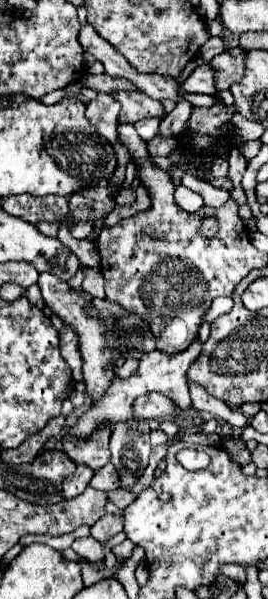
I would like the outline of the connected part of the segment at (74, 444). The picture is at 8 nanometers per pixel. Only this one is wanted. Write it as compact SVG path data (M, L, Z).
M99 426L87 438L75 438L71 434L65 434L61 440L61 448L75 464L85 464L91 470L99 470L109 462L111 456L109 436L111 426Z

